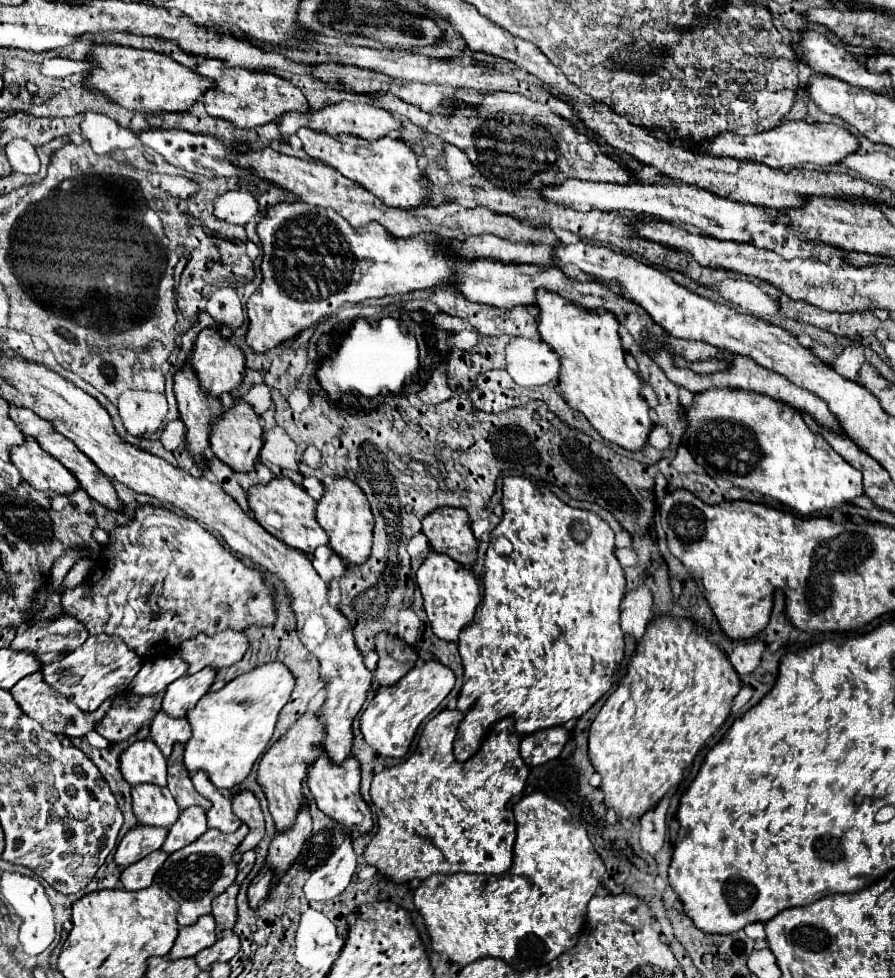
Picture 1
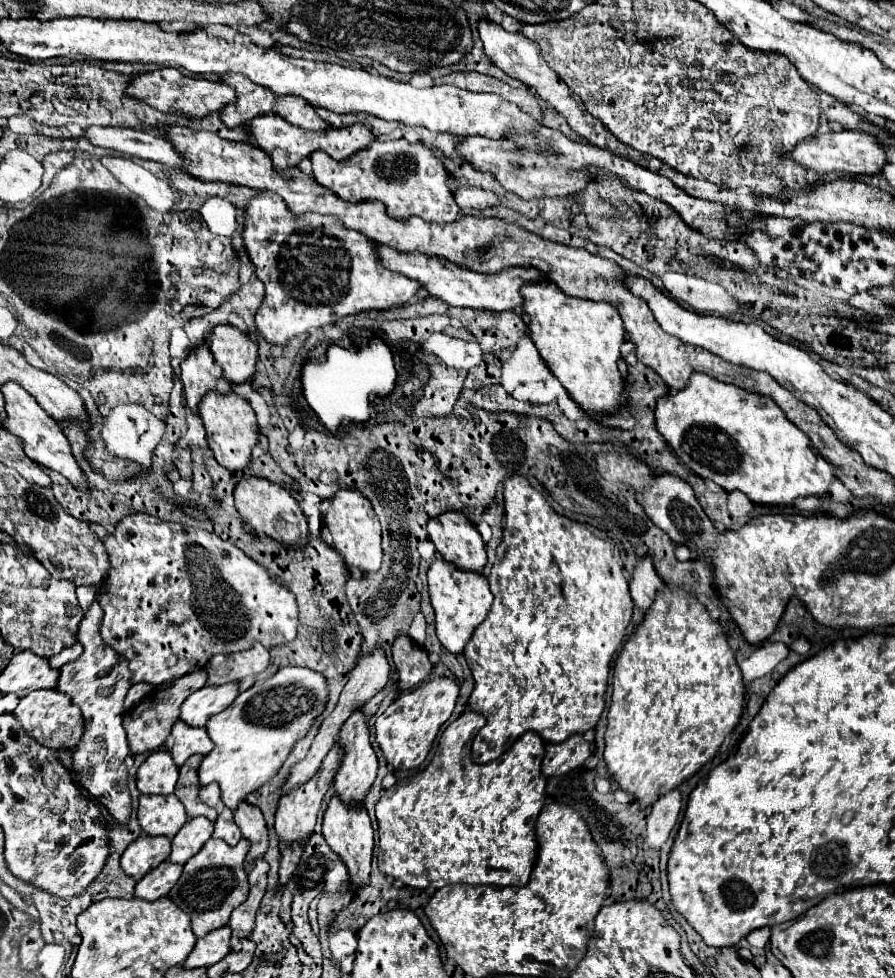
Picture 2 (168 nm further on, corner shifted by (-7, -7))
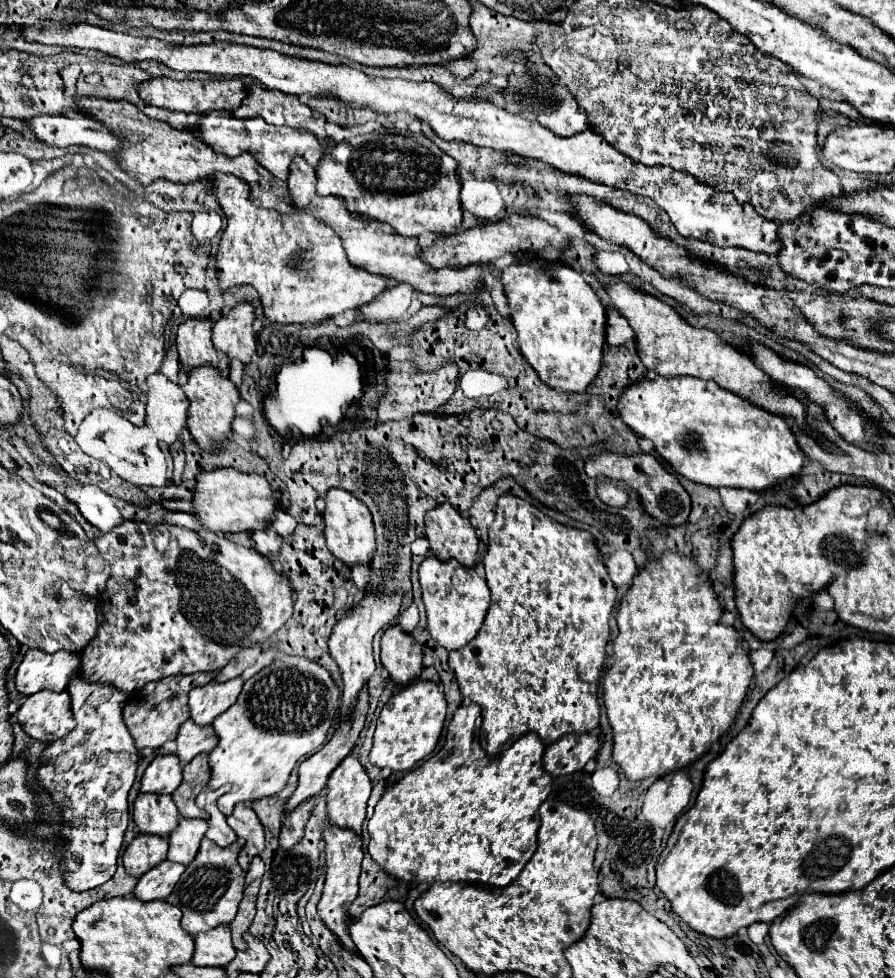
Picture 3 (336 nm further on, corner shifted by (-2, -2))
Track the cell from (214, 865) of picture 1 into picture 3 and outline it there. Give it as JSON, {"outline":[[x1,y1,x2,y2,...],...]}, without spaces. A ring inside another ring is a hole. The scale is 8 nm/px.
{"outline":[[202,839,196,859,186,867,186,871,182,873,182,877,176,883,174,891,168,895,166,901,170,905,176,905,184,913,182,927,190,935,210,931,210,929,214,929,218,925,230,923,236,917,238,903,240,903,242,891,244,891,244,875,246,875,240,869,238,861,236,861,242,845,244,845,244,841,238,839,230,847,222,849,222,847,214,845,208,839]]}

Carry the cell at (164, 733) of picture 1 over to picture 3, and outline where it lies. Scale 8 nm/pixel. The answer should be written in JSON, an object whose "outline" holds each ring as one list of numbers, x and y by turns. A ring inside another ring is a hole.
{"outline":[[190,719,180,727,176,743,178,743,178,757,182,765,188,765,196,755,210,753,218,745,218,739,212,725,200,727]]}

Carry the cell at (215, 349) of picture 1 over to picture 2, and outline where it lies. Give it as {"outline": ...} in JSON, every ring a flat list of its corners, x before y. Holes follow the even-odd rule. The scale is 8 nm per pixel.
{"outline":[[215,326,209,336,209,350,223,368,223,378,231,384,243,384,253,378,257,364,257,344,237,328]]}

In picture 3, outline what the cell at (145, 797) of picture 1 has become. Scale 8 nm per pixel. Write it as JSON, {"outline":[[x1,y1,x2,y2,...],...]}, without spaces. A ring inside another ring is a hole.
{"outline":[[140,793,134,801,132,819,142,833,166,837,178,825,180,813,178,813,170,795]]}

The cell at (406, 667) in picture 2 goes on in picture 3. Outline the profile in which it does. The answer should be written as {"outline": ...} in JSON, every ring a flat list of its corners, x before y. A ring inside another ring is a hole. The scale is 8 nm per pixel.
{"outline":[[392,625,382,635,380,661,398,685,408,685,422,673,422,647,400,625]]}

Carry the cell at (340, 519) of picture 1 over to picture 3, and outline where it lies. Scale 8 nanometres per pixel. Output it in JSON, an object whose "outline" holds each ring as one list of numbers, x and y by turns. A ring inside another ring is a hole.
{"outline":[[330,489,326,493,324,501,326,501,324,537,326,537,328,549,334,553,334,557,338,557,348,567,370,563,372,555,374,555,374,549,376,549,376,541,374,541,372,515,370,515,368,507,344,489]]}

